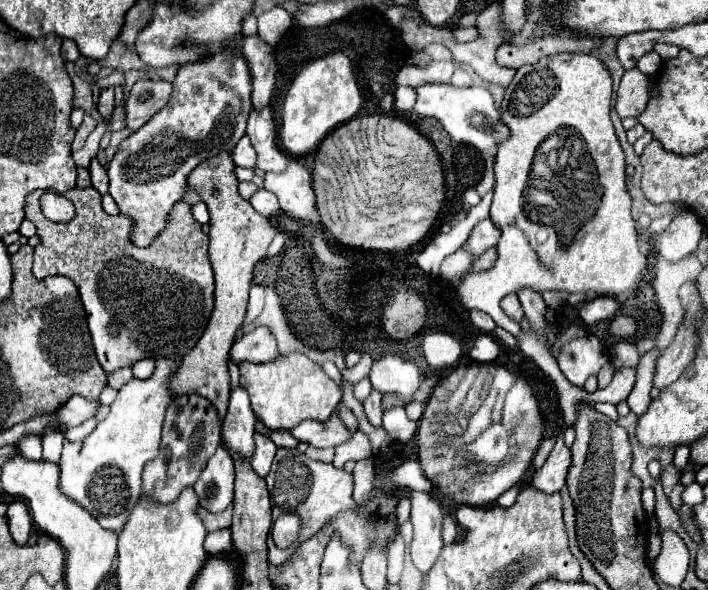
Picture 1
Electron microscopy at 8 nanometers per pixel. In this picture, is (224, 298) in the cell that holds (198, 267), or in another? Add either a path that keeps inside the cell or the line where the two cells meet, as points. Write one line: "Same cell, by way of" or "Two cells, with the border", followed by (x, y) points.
Two cells, with the border (178, 360), (187, 355), (199, 342), (214, 309), (215, 284), (213, 268), (208, 256), (208, 235)

